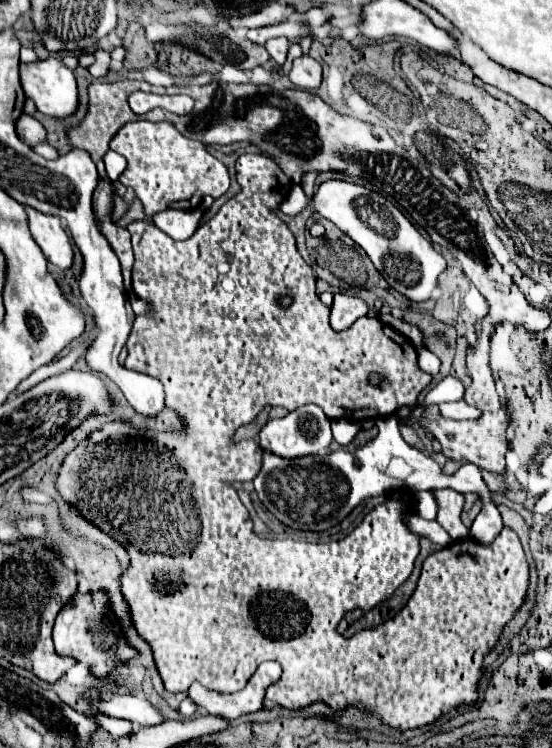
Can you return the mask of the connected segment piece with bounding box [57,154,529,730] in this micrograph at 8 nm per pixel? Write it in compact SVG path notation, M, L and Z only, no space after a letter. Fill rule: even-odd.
M243 154L236 162L236 179L241 187L241 192L235 194L233 198L229 198L221 210L201 228L195 230L195 234L185 241L174 241L163 234L161 230L155 230L153 224L149 222L133 222L127 226L127 230L131 232L131 240L133 240L133 252L135 252L135 266L133 266L133 292L143 298L149 300L155 306L155 316L147 318L147 316L137 316L133 330L129 334L127 340L127 360L125 360L125 368L129 370L137 370L143 374L149 374L153 378L159 379L165 386L165 402L167 408L177 410L185 422L187 422L187 432L185 434L153 434L153 432L145 432L145 430L135 430L125 422L111 422L107 424L101 432L91 434L87 440L83 440L73 452L69 452L65 456L61 474L57 478L57 490L59 494L77 504L77 508L101 530L105 530L111 538L115 538L117 542L129 542L125 544L129 556L131 556L131 564L129 568L123 572L121 576L121 590L123 596L127 598L127 602L131 604L131 612L133 612L133 622L137 626L137 632L153 646L153 654L155 654L155 664L157 670L163 678L163 684L169 692L187 692L189 686L193 682L201 682L205 688L215 690L215 692L239 692L241 688L245 688L247 680L253 676L253 672L257 670L257 666L265 660L275 660L283 666L283 678L267 688L267 700L277 702L285 708L291 710L301 710L305 706L311 706L315 702L323 702L327 704L333 712L343 712L345 708L353 706L355 702L359 702L363 706L365 712L371 712L381 724L389 726L389 728L397 728L397 730L413 730L425 724L433 724L435 720L447 716L451 710L457 710L459 706L469 706L473 702L477 702L479 692L479 678L481 678L481 668L483 668L483 660L485 654L489 654L501 634L503 628L509 620L503 620L505 616L513 618L519 608L523 606L525 598L527 598L527 590L529 590L529 562L525 558L525 552L521 548L521 542L517 538L517 534L511 528L503 528L499 538L495 538L495 542L491 546L479 546L475 540L465 538L459 542L453 542L451 546L431 554L425 562L423 562L423 570L421 570L421 578L417 584L417 590L413 592L411 600L405 604L405 608L391 620L383 622L381 626L373 628L373 630L363 630L359 634L355 634L353 638L345 640L339 632L337 627L339 622L343 620L343 616L355 608L361 608L363 612L373 610L377 604L385 602L411 574L413 570L413 562L419 554L419 536L413 534L401 520L401 500L405 496L401 494L409 494L407 490L401 492L393 492L391 496L387 496L387 502L377 506L373 512L369 512L365 516L365 520L343 540L331 542L331 544L309 544L309 542L295 542L295 540L261 540L255 532L253 532L253 522L249 518L247 508L241 504L235 488L227 486L227 482L237 482L237 480L253 480L255 474L261 468L261 448L259 444L233 444L231 436L233 432L243 426L249 424L257 418L257 414L269 404L269 406L283 406L287 410L297 410L303 404L317 404L323 408L323 412L329 416L331 420L337 418L345 418L351 422L363 422L367 418L383 418L389 414L395 414L399 408L409 406L415 408L417 406L417 396L419 392L433 380L427 372L423 372L417 366L417 352L415 346L411 344L411 340L407 340L405 336L401 336L399 332L395 332L391 326L379 322L377 318L359 318L349 330L343 332L335 332L329 326L329 308L319 300L317 292L315 292L315 272L311 270L311 266L303 260L303 256L297 250L295 244L295 236L289 230L289 226L281 220L279 212L269 206L267 202L263 202L261 194L269 191L280 191L285 189L289 193L292 184L290 179L279 170L279 166L263 156L263 154ZM227 254L235 254L235 262L231 262L229 272L221 272L219 266L227 264ZM279 296L291 296L293 304L289 308L279 308L277 306L277 298ZM377 374L381 378L379 384L371 384L369 376Z

